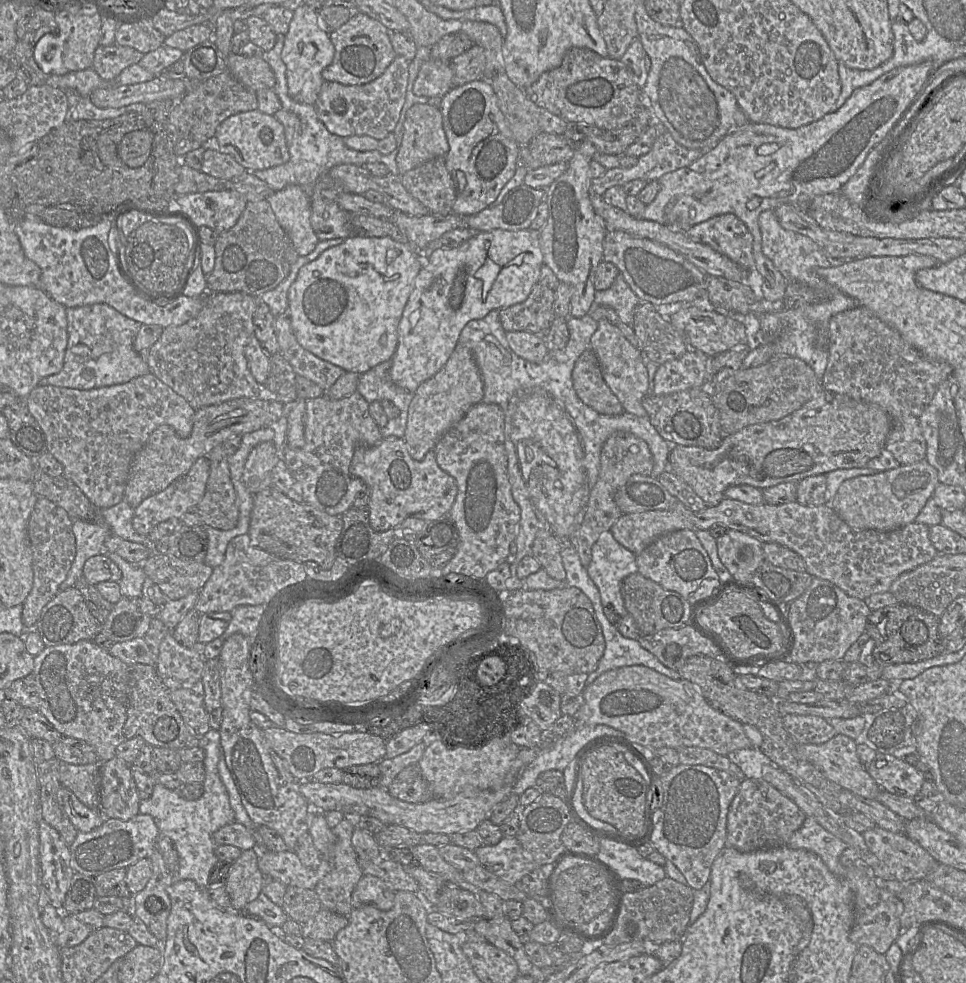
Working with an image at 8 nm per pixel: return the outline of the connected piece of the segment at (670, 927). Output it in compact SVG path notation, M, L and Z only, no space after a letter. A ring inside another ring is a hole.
M670 877L641 890L623 893L620 914L603 943L616 946L634 941L664 944L682 940L690 922L694 890Z

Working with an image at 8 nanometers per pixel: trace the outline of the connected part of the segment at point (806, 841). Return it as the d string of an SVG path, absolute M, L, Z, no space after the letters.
M806 817L802 826L792 834L787 845L792 849L804 849L818 855L831 873L839 878L845 877L847 867L841 864L840 856L849 846L814 819Z

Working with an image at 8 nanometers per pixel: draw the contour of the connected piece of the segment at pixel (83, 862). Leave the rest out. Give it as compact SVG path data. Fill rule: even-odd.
M138 813L130 820L105 818L90 832L79 832L69 847L71 867L75 873L95 877L104 872L127 868L142 858L147 858L156 847L160 831L153 818L148 814Z

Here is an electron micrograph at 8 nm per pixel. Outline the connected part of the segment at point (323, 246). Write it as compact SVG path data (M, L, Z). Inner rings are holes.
M331 239L319 241L316 248L306 256L299 256L291 267L289 275L273 290L259 296L259 301L267 304L272 315L278 317L288 314L288 291L293 284L299 270L306 264L316 260L327 249L342 244L344 239Z

